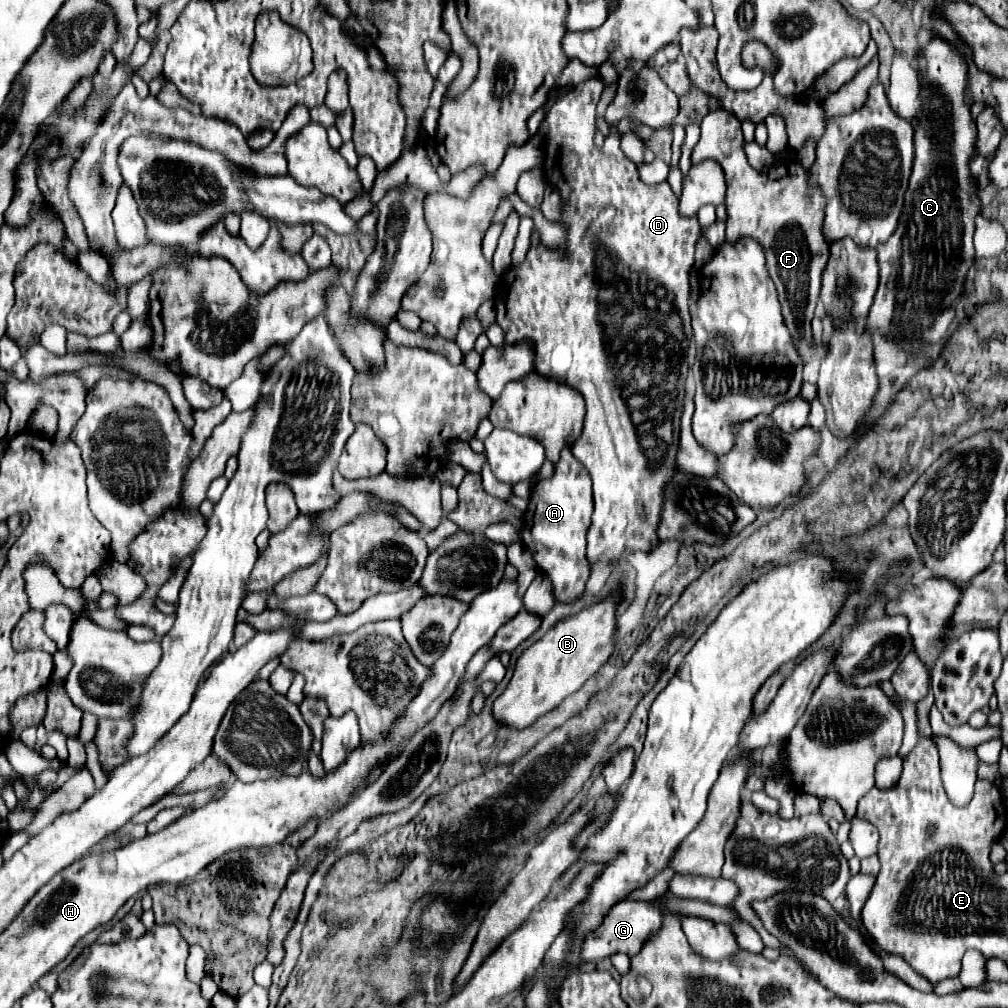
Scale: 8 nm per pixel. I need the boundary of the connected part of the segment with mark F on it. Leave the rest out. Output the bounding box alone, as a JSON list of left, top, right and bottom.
[691,110,829,360]

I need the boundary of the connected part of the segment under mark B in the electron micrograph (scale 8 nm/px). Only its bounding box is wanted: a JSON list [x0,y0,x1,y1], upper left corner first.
[493,592,621,728]

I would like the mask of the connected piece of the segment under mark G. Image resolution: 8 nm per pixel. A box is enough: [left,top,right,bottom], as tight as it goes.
[581,902,665,962]

